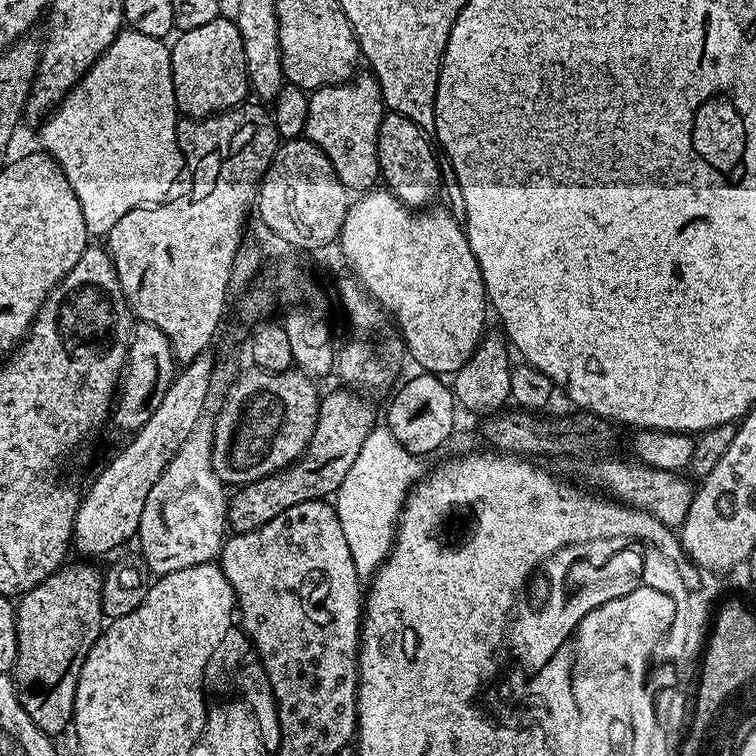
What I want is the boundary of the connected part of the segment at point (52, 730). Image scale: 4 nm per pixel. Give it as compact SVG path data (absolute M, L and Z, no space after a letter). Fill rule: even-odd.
M68 562L57 568L42 583L34 585L29 592L23 593L19 597L16 608L18 654L14 683L18 689L20 704L26 710L26 714L30 714L34 726L38 726L49 738L56 738L64 727L67 729L71 725L78 674L82 670L86 654L90 654L106 620L104 607L100 601L104 585L101 569L96 569L92 565L95 563L92 562L80 563L84 564Z

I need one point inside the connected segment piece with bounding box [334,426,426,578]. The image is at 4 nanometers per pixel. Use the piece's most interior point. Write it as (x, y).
(368, 503)

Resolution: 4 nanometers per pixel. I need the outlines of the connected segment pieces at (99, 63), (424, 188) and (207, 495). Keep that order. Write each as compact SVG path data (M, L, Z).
M134 31L127 35L113 40L110 47L103 49L91 61L75 87L39 125L39 147L53 156L58 166L62 166L78 198L78 206L82 206L82 218L86 218L86 230L92 238L107 237L114 222L118 222L122 214L130 214L130 210L167 201L168 191L175 186L180 171L186 168L184 153L176 141L178 109L169 49L163 39L141 36Z
M385 111L378 126L380 180L388 183L385 184L387 191L393 192L407 208L423 209L431 205L431 200L436 196L436 187L440 184L440 168L436 165L436 156L432 153L432 148L434 149L434 144L429 133L410 122L410 118L397 112Z
M202 418L190 438L182 442L158 482L154 482L154 490L150 490L146 506L142 506L138 541L149 570L156 572L152 574L161 577L174 570L213 563L224 547L229 499L226 486L212 468L210 424Z

